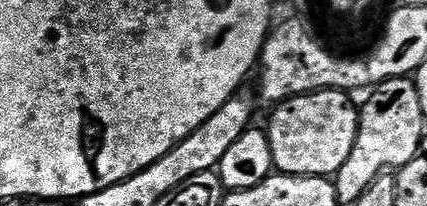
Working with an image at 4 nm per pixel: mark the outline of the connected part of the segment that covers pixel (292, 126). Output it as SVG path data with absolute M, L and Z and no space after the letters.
M337 90L325 92L310 92L306 96L293 96L283 104L277 105L270 116L270 125L265 125L264 131L272 146L275 169L284 176L324 176L333 177L334 173L348 162L348 154L352 154L358 134L359 109L354 108L347 93Z

